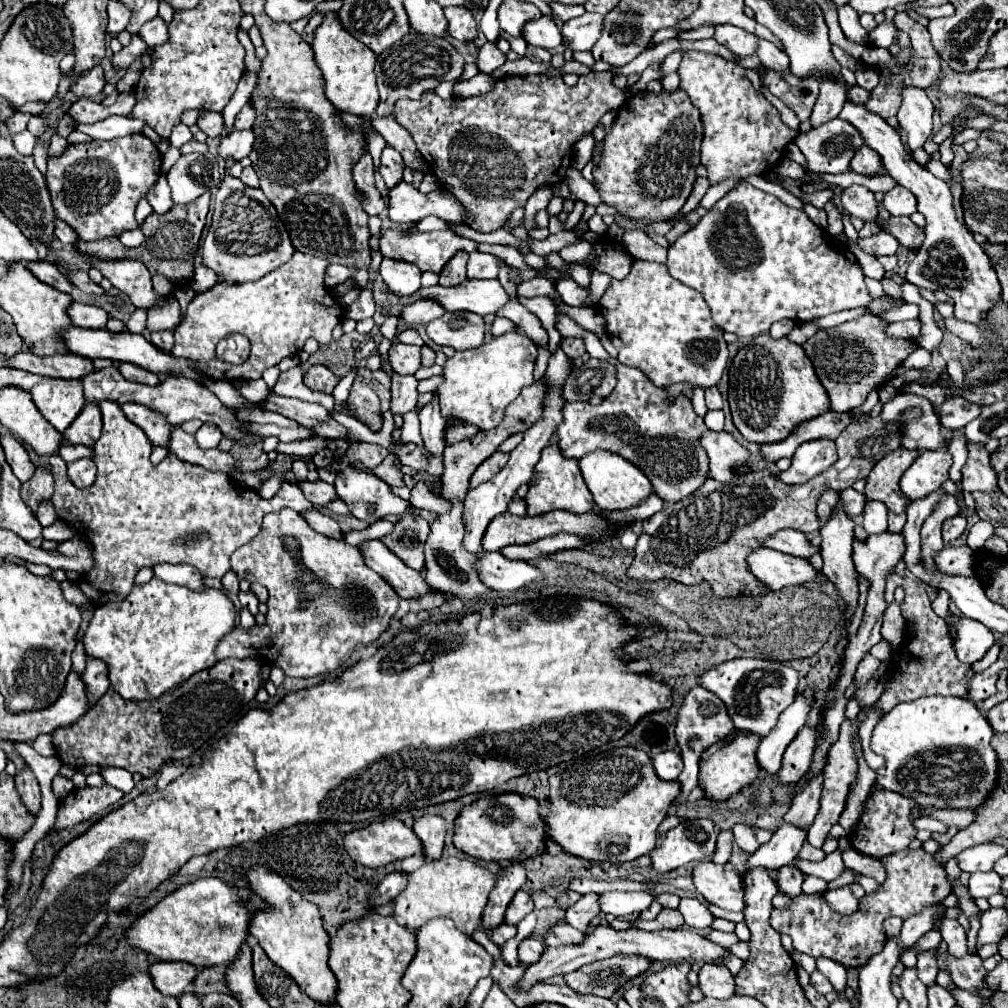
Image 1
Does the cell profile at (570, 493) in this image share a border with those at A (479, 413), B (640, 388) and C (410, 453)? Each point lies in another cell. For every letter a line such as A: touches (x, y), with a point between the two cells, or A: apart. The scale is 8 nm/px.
A: apart
B: touches (562, 454)
C: apart

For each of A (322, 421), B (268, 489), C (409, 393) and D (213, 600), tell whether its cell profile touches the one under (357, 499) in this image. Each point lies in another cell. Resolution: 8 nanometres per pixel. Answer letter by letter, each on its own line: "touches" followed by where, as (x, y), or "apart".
A: apart
B: apart
C: apart
D: apart

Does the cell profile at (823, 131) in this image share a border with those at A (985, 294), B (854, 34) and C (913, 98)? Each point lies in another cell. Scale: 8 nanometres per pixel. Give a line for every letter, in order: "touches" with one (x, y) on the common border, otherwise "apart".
A: touches (855, 128)
B: apart
C: apart

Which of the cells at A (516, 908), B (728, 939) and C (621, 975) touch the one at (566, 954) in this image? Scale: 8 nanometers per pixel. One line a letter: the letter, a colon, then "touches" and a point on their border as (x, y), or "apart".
A: apart
B: touches (714, 942)
C: touches (608, 958)

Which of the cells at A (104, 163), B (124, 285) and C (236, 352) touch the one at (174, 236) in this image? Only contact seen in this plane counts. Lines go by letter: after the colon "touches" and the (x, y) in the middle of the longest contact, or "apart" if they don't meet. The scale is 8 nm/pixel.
A: touches (99, 239)
B: touches (120, 261)
C: apart

